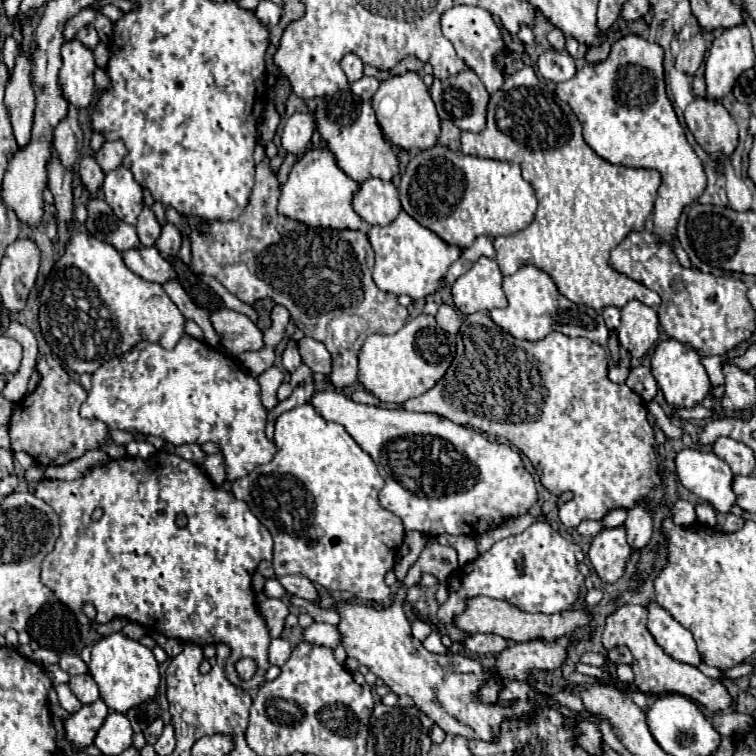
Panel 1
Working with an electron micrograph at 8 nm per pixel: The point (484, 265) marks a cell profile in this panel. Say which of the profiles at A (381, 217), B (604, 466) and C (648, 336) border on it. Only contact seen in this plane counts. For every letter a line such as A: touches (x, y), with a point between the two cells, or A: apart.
A: apart
B: touches (476, 311)
C: apart

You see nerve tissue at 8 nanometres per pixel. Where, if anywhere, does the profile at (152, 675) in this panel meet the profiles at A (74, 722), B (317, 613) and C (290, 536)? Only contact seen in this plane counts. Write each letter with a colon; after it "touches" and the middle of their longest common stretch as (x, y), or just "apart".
A: touches (105, 704)
B: apart
C: apart

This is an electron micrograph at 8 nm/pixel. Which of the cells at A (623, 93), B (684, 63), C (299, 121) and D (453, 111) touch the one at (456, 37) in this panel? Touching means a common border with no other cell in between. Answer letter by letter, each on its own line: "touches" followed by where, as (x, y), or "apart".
A: apart
B: apart
C: apart
D: touches (480, 80)

